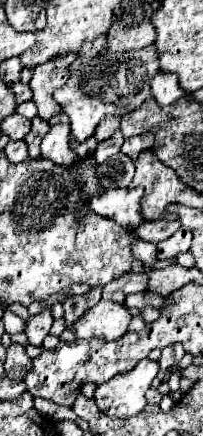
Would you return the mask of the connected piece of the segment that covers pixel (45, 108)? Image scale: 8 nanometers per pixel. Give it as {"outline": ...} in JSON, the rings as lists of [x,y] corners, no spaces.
{"outline":[[[64,54],[64,56],[56,56],[50,58],[44,64],[38,64],[32,70],[32,80],[30,80],[30,88],[34,92],[34,102],[38,106],[38,116],[42,120],[50,120],[54,114],[60,112],[58,102],[54,102],[52,92],[58,86],[64,86],[70,72],[68,66],[74,62],[76,54]]]}

